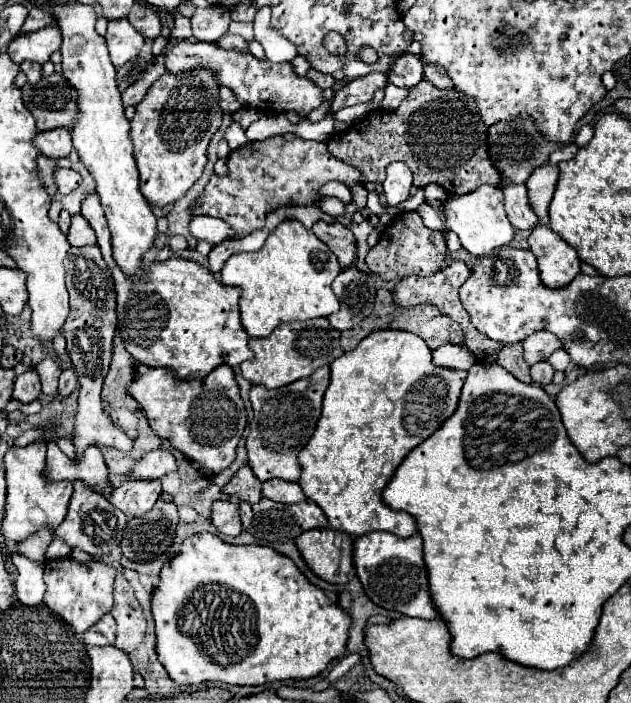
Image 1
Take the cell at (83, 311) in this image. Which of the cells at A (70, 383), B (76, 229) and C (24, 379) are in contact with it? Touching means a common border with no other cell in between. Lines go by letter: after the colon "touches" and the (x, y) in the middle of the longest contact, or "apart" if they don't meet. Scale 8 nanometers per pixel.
A: touches (77, 376)
B: touches (83, 246)
C: apart

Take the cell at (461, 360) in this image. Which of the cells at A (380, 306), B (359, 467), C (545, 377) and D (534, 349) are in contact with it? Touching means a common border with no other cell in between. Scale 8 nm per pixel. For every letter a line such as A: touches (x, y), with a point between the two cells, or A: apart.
A: touches (447, 343)
B: touches (445, 366)
C: apart
D: apart

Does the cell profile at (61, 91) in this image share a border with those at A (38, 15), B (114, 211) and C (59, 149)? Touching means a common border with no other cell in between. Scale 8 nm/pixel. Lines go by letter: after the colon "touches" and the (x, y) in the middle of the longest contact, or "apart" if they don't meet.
A: apart
B: touches (76, 98)
C: touches (55, 128)

